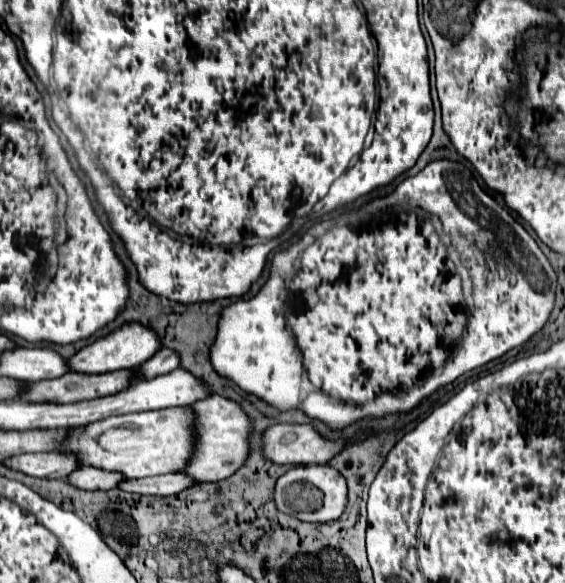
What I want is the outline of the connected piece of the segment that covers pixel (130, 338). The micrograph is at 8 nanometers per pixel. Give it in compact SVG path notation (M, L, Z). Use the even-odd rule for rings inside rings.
M132 323L132 325L120 327L118 331L110 333L108 337L98 339L96 343L84 347L80 353L76 353L72 359L68 359L66 365L74 373L102 375L102 373L112 373L112 371L120 371L120 369L134 369L136 365L150 359L158 349L160 349L158 337L154 333L150 333L150 329L142 327L140 323Z

